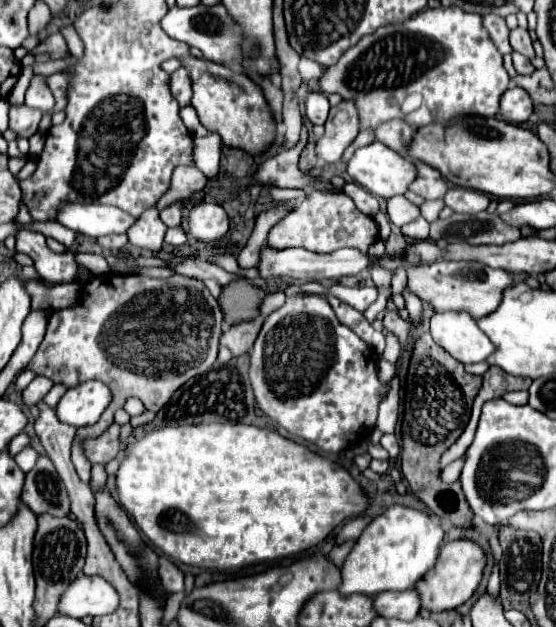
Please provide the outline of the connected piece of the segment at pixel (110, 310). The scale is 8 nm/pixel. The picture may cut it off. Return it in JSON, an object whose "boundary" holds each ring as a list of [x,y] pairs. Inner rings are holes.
{"boundary":[[[117,272],[93,276],[73,306],[53,312],[47,334],[29,368],[37,376],[47,376],[67,388],[95,378],[105,382],[113,392],[113,402],[101,420],[77,430],[71,452],[81,482],[87,484],[91,480],[91,464],[83,456],[79,442],[101,434],[113,422],[113,414],[123,406],[125,398],[137,396],[147,410],[157,412],[183,382],[209,372],[217,360],[221,322],[221,306],[201,282],[189,282],[181,294],[181,282],[175,282],[175,276],[155,280],[143,274]],[[113,362],[141,362],[141,372],[119,368]]]}

